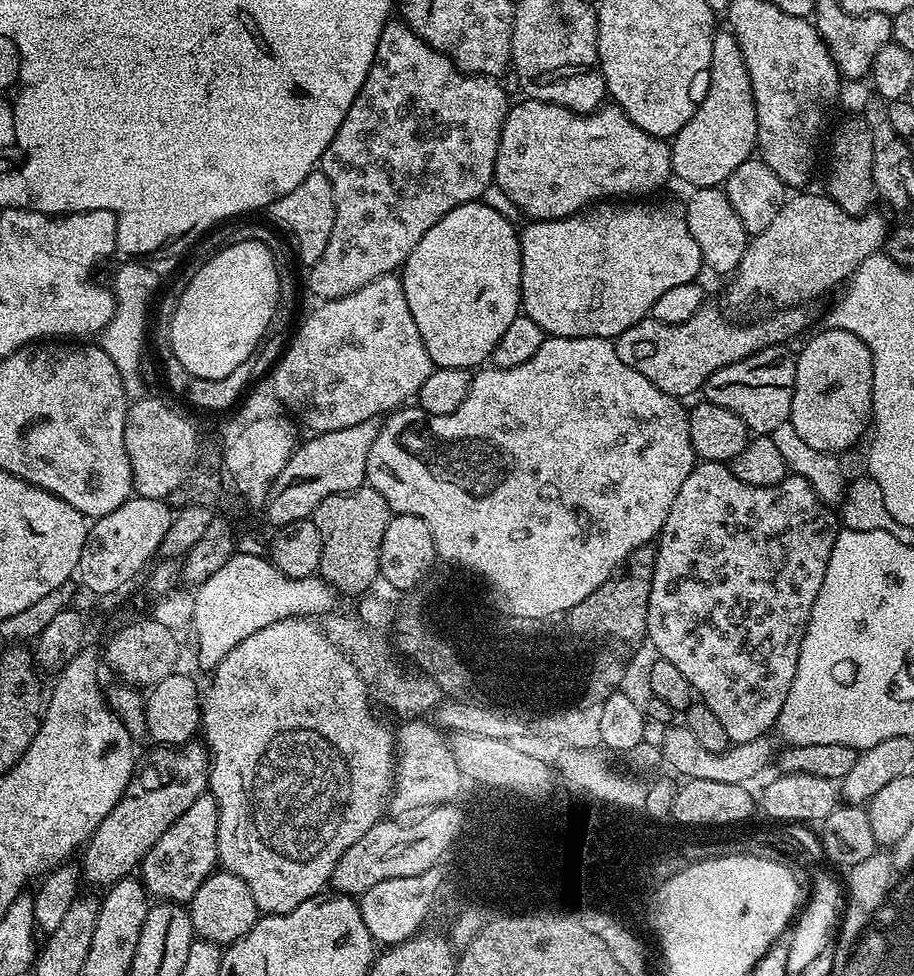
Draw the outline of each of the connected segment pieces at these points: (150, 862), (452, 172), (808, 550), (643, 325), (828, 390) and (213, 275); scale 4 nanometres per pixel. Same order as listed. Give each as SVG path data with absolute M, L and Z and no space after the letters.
M211 794L194 798L190 810L186 810L138 865L138 876L149 897L157 901L187 905L194 898L198 886L217 871L220 855L218 854L218 806Z
M389 19L378 38L378 50L374 50L374 62L370 66L370 74L366 74L366 82L362 82L362 90L358 90L358 98L354 98L354 106L350 106L346 118L342 118L342 126L338 126L338 134L334 134L330 146L326 146L318 165L319 171L324 172L326 178L330 178L336 213L334 230L330 230L330 242L326 242L326 250L322 253L322 258L307 269L308 288L317 296L315 298L317 301L337 300L349 296L354 294L354 290L362 290L362 286L374 282L374 278L403 269L406 258L412 253L414 246L422 242L422 234L426 234L426 230L430 230L430 226L434 226L438 218L445 216L452 208L479 201L483 197L480 195L488 187L490 189L493 187L498 142L510 107L510 99L508 100L500 83L499 79L491 76L470 76L466 72L461 72L449 56L434 50L422 38L418 38L418 34L414 34L414 30L409 28L403 19Z
M718 460L697 463L690 478L682 482L678 490L678 498L674 498L674 506L670 506L664 528L658 537L654 582L650 586L648 599L646 636L649 641L652 639L650 644L657 654L677 668L682 673L682 678L690 682L693 693L698 694L699 699L706 706L710 706L710 710L714 710L718 722L722 722L722 727L726 729L732 744L754 742L759 736L768 736L776 728L776 720L780 717L780 711L786 702L790 682L794 682L794 670L798 666L798 650L802 646L802 638L806 634L810 614L814 610L814 598L818 598L818 590L822 590L822 578L826 578L826 566L834 550L837 531L837 513L820 500L806 478L789 474L774 486L755 488L734 478L731 467Z
M711 306L700 308L694 318L686 318L686 322L681 324L663 324L645 318L615 337L616 353L622 362L626 362L626 366L630 366L630 370L638 370L642 378L650 378L658 390L685 398L691 392L699 393L714 370L763 348L783 345L788 342L784 340L798 335L808 320L804 310L800 306L784 306L757 324L732 325L718 309Z
M825 327L824 332L812 336L804 344L800 356L795 357L796 381L794 382L794 398L792 399L792 415L790 421L799 437L811 446L812 449L826 451L835 454L843 454L851 444L860 440L864 427L869 427L874 416L872 403L872 383L874 382L874 366L872 355L853 332Z
M248 240L238 242L237 244L226 243L219 251L215 251L211 257L205 259L199 265L197 273L194 278L191 278L189 284L182 292L181 297L178 298L177 309L174 310L172 323L169 325L166 336L172 339L171 355L178 358L178 362L182 362L182 366L186 366L186 370L190 370L190 374L194 374L198 378L226 378L226 374L231 374L237 366L242 366L242 362L252 360L254 354L252 351L260 344L260 339L264 336L264 331L271 329L272 315L280 300L279 290L279 272L278 261L276 262L277 253L269 248L262 241Z

